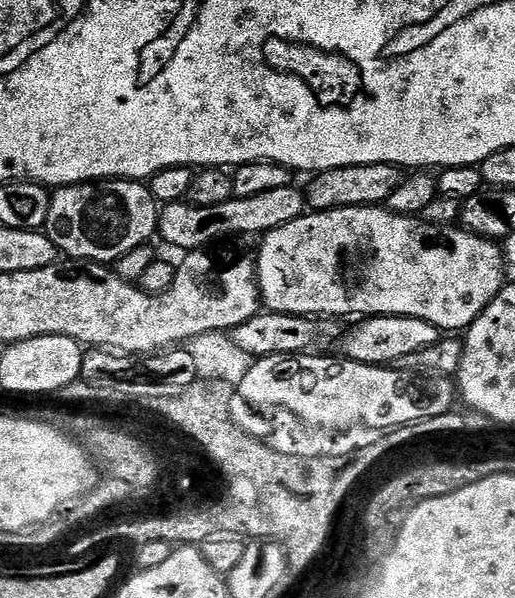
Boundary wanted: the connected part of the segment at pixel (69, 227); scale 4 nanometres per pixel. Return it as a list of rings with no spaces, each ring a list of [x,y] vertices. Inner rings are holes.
[[[115,178],[57,187],[50,195],[44,232],[67,259],[113,264],[158,234],[160,204],[142,180]]]

